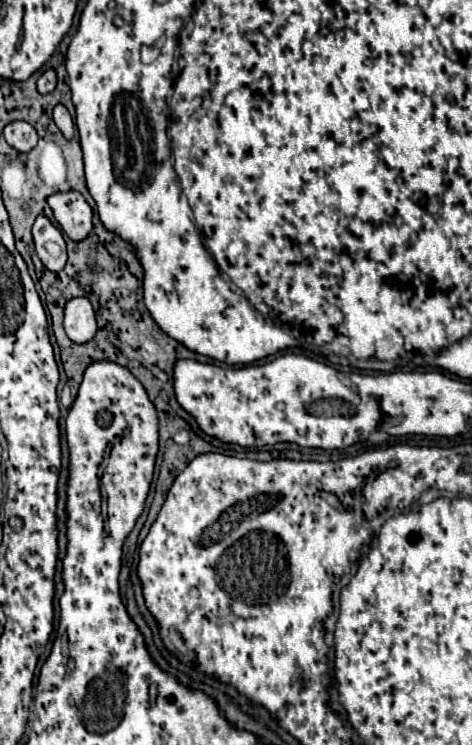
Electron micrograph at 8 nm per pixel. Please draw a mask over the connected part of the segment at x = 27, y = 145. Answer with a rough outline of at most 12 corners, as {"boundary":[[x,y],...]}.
{"boundary":[[26,121],[8,123],[4,137],[20,153],[34,149],[39,139]]}

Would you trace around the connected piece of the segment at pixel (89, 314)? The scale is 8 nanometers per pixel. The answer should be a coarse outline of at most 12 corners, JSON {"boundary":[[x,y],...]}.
{"boundary":[[86,297],[66,303],[64,329],[70,341],[88,343],[96,315]]}

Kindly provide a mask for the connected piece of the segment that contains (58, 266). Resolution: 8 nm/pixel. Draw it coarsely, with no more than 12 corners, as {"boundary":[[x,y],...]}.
{"boundary":[[46,217],[32,227],[34,249],[48,271],[66,265],[66,243]]}

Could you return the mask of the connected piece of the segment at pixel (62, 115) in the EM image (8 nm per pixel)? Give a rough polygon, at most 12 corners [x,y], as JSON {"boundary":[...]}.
{"boundary":[[56,105],[53,119],[66,139],[74,137],[74,123],[64,105]]}

